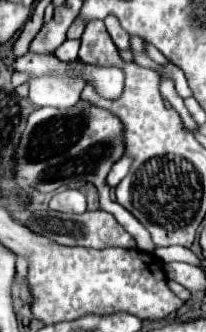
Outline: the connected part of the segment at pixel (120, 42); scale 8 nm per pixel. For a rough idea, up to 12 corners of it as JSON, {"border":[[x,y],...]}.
{"border":[[108,16],[108,28],[114,44],[120,50],[130,50],[130,34]]}

